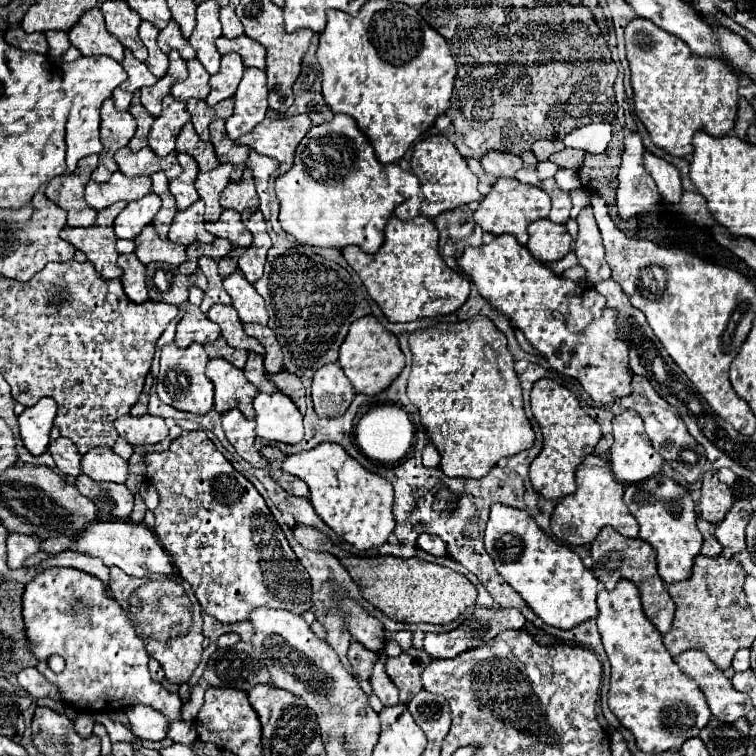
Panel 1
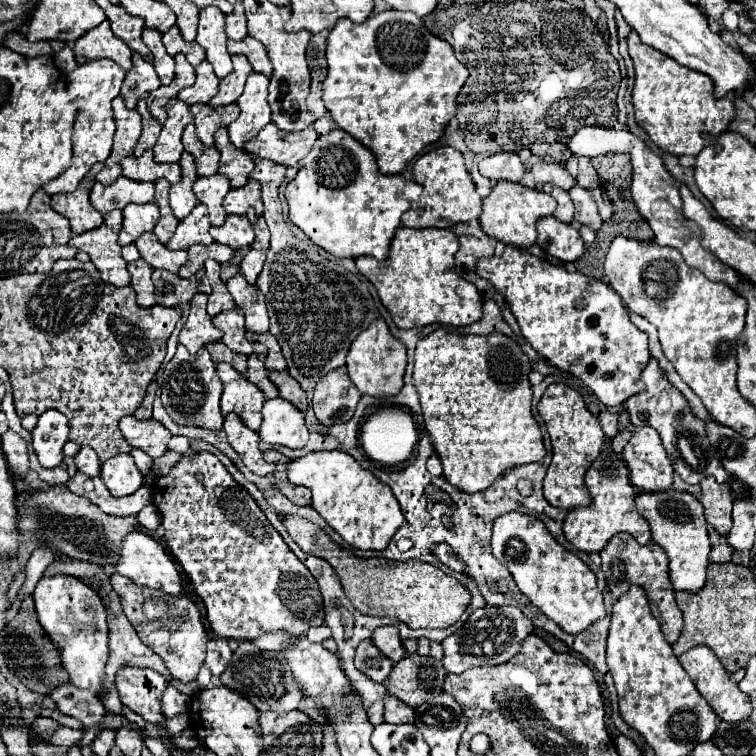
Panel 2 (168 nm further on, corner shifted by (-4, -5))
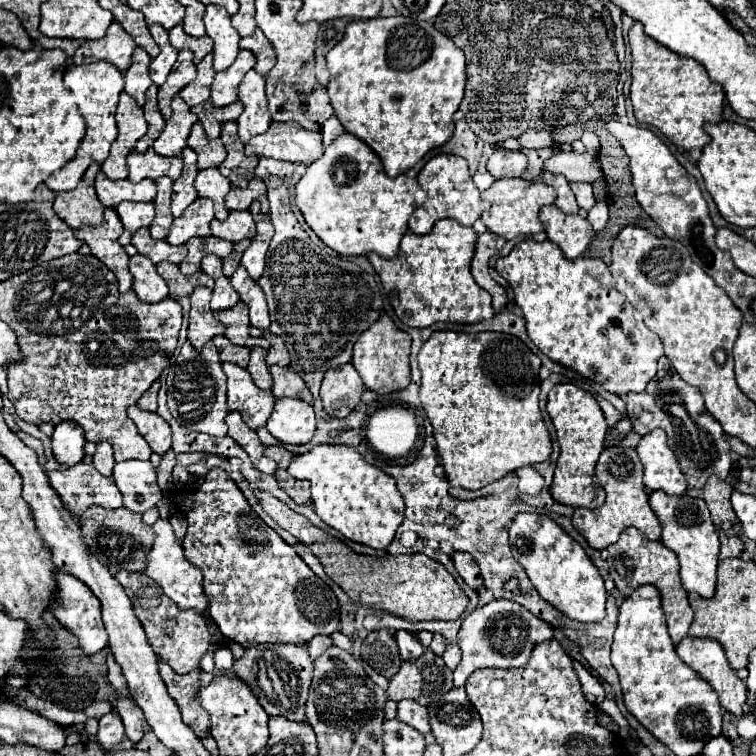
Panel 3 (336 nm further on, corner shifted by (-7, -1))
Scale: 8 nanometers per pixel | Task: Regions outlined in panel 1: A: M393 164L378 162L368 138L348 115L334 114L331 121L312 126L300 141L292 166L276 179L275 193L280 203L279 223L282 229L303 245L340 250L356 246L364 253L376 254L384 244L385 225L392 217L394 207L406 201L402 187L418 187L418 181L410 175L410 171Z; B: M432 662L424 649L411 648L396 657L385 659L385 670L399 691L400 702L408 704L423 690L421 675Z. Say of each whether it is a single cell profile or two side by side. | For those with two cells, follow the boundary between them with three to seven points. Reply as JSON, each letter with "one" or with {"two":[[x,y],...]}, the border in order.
{"A":"one","B":"one"}

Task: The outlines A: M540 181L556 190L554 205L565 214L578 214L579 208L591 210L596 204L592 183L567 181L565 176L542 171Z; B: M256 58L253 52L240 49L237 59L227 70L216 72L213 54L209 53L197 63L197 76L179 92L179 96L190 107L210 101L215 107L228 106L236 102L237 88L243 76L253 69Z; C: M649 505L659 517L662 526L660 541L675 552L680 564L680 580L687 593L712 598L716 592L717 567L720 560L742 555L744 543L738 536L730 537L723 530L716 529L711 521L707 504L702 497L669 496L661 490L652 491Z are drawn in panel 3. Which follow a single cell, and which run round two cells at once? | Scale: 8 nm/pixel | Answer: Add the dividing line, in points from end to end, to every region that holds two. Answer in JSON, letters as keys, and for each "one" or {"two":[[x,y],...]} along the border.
{"A":{"two":[[570,181],[569,187],[576,203],[580,207]]},"B":{"two":[[216,72],[210,84],[210,100]]},"C":{"two":[[718,529],[718,557],[720,559]]}}

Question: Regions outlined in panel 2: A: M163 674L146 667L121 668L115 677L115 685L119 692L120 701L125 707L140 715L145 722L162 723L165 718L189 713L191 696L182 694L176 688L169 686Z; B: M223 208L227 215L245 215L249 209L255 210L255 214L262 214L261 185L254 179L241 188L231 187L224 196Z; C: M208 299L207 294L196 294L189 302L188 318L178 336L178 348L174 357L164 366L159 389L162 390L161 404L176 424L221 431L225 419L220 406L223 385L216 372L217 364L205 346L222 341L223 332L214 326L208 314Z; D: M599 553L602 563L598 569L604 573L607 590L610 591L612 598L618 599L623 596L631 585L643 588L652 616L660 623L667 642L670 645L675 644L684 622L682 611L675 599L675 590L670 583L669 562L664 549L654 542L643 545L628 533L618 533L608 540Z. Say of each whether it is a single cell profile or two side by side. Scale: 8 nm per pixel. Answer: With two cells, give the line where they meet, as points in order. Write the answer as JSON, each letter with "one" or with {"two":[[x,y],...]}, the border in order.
{"A":{"two":[[168,686],[161,692],[159,699],[161,713],[165,717]]},"B":"one","C":{"two":[[179,344],[191,353],[195,353],[204,347]]},"D":"one"}

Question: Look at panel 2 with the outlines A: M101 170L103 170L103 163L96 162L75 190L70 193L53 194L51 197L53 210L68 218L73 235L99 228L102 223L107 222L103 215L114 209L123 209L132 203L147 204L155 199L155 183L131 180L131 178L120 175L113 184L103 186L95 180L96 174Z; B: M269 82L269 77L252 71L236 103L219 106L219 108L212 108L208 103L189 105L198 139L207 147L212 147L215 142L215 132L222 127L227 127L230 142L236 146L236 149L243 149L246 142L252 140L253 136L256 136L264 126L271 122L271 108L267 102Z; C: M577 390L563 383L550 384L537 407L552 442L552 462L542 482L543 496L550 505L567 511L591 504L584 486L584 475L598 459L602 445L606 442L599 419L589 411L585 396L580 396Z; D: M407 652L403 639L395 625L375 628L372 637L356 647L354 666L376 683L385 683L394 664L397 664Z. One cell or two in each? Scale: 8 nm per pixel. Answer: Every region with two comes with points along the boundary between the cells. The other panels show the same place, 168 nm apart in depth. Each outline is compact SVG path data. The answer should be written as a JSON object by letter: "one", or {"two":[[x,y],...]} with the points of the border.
{"A":{"two":[[96,181],[89,192],[89,202],[103,214]]},"B":{"two":[[235,103],[238,115],[227,127]]},"C":"one","D":{"two":[[369,640],[382,652],[394,663]]}}

